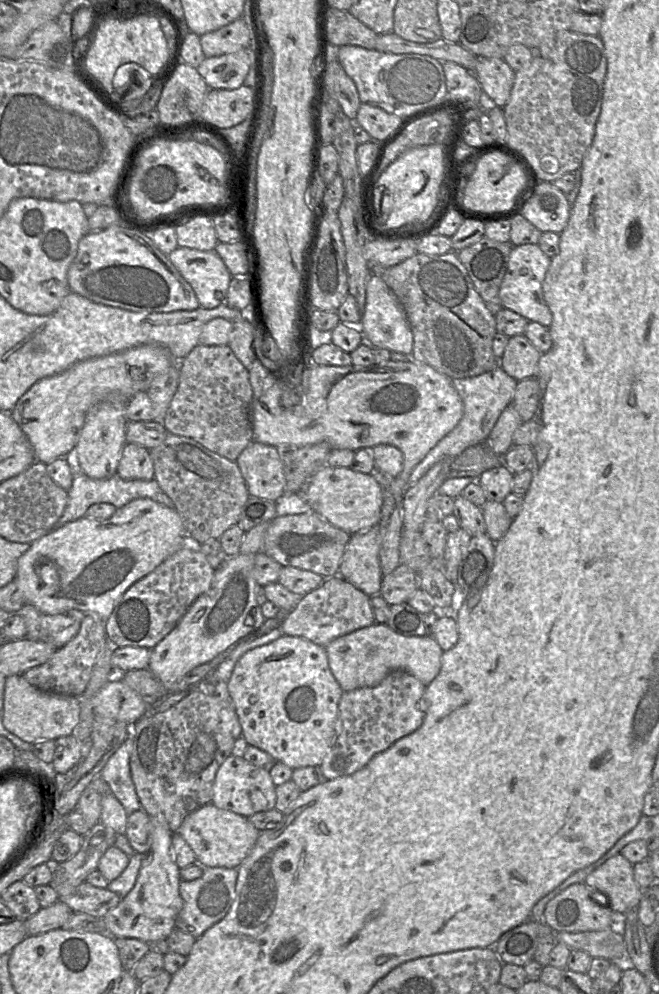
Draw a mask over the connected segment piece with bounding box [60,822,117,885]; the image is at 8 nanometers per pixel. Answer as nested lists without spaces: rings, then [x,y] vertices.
[[[101,822],[82,835],[82,845],[78,853],[60,863],[69,883],[79,885],[86,882],[87,876],[98,868],[99,860],[106,850],[115,844],[116,837],[117,833]]]

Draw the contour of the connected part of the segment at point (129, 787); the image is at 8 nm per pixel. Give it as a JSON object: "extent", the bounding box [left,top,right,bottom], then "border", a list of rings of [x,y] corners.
{"extent":[100,735,141,815],"border":[[[129,735],[100,772],[100,777],[109,785],[111,792],[123,805],[128,815],[141,809],[141,803],[131,777],[132,749],[133,736]]]}

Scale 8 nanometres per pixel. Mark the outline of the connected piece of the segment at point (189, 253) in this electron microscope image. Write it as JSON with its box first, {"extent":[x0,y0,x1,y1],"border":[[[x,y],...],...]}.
{"extent":[168,247,233,309],"border":[[[177,247],[168,258],[192,287],[201,308],[214,309],[226,303],[233,276],[215,251]]]}

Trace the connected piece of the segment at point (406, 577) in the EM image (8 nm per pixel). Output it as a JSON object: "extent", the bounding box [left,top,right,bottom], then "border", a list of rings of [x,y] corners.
{"extent":[380,563,418,605],"border":[[[400,563],[394,571],[382,577],[380,595],[389,605],[407,603],[410,595],[418,588],[418,573]]]}

